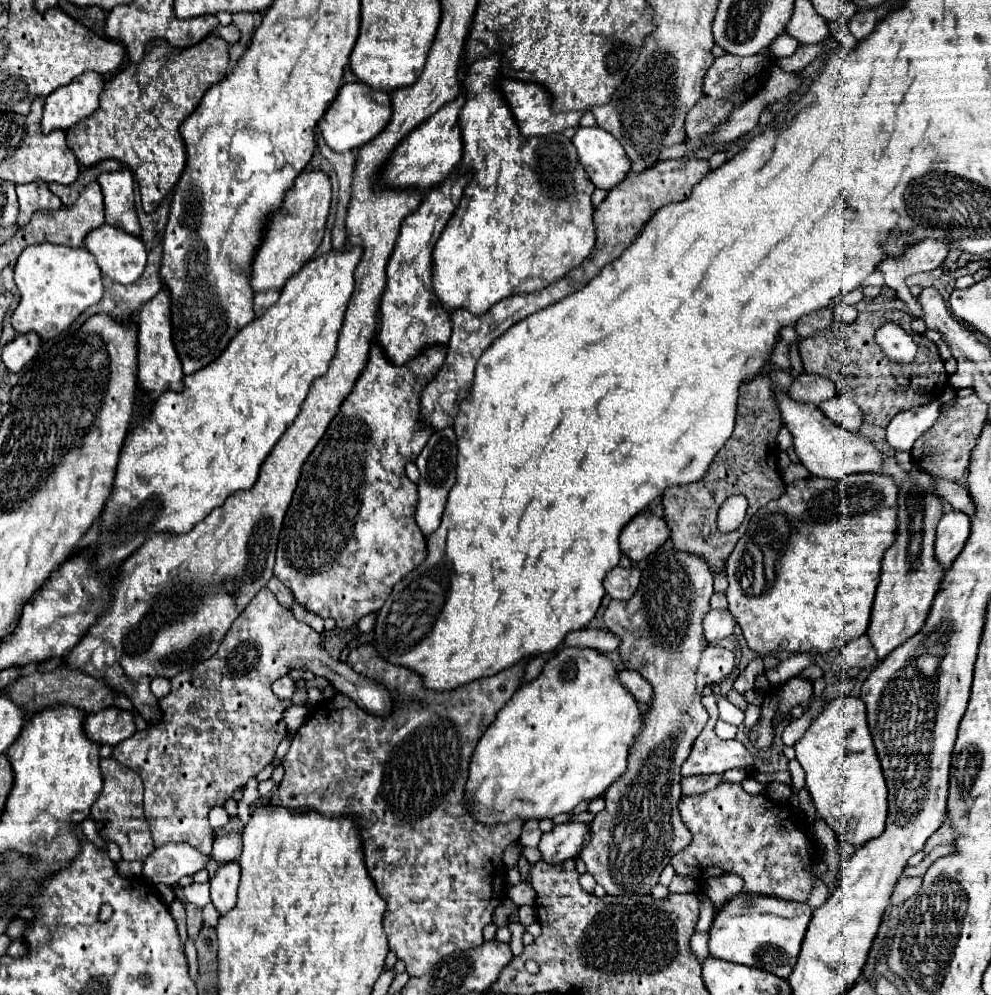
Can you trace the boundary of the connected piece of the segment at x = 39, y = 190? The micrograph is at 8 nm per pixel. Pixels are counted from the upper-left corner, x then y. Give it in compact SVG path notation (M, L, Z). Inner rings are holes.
M32 181L26 185L16 185L20 213L18 213L18 225L26 225L32 217L32 213L44 209L44 211L56 211L62 207L62 201L48 189L44 181Z

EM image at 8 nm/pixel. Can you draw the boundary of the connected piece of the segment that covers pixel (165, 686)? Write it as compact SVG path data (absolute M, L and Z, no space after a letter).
M156 677L154 681L152 681L152 693L154 693L154 697L164 697L164 695L168 695L168 691L170 691L170 681L168 679L164 679L164 677Z

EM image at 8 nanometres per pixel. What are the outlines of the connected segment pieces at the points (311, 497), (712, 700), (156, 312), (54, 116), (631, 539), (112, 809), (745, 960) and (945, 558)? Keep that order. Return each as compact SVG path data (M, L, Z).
M374 341L372 349L370 349L370 359L368 359L368 365L366 369L362 371L362 375L358 377L356 385L354 385L354 391L350 397L346 397L346 401L342 403L340 407L340 413L332 419L328 431L324 433L324 437L320 439L320 443L314 447L314 451L310 453L310 457L306 459L304 467L302 467L302 475L300 475L300 481L298 481L298 487L294 491L294 497L292 497L292 503L286 511L286 517L284 517L284 525L282 525L282 531L280 531L280 541L278 541L278 553L276 553L276 567L274 567L274 577L280 579L294 595L296 603L302 605L304 609L320 615L322 619L328 619L332 617L336 621L336 625L340 629L348 629L348 627L354 627L364 615L370 615L370 613L376 613L382 603L388 599L392 587L406 575L410 573L414 567L418 567L424 559L426 559L426 537L422 535L422 531L418 531L418 525L414 523L414 503L416 503L416 483L412 483L408 477L406 477L406 463L414 461L418 457L418 451L422 451L422 447L426 445L426 441L430 439L432 431L430 429L422 429L420 427L420 387L424 387L426 383L430 383L430 379L434 379L434 375L438 373L438 367L442 367L444 363L444 357L446 357L446 347L428 347L426 351L422 351L416 359L408 361L406 365L398 367L394 363L390 363L386 359L386 355L382 353L382 347Z
M702 697L702 705L708 711L708 723L704 731L692 745L692 753L682 765L682 775L708 775L708 773L724 773L728 769L740 767L744 771L754 771L754 757L740 741L722 741L714 735L714 723L718 721L716 697Z
M162 289L154 299L146 301L138 313L138 389L146 391L148 399L158 399L164 391L182 391L182 367L170 343L170 299Z
M94 71L82 73L72 83L50 93L44 103L42 131L66 131L80 119L86 119L98 107L98 95L102 93L102 77Z
M642 511L620 531L620 549L632 561L640 561L662 547L668 537L670 529L664 519L650 511Z
M112 757L100 759L100 771L104 787L90 809L90 819L96 823L96 831L102 839L112 841L120 847L124 861L144 861L154 851L154 843L150 829L146 827L144 809L142 809L142 793L144 793L142 779L138 773L120 765Z
M738 893L730 903L726 903L724 909L716 911L708 941L710 955L732 963L758 967L782 979L788 979L798 961L800 945L808 929L810 915L812 911L806 903L790 903L760 895L746 897L744 893Z
M958 511L944 513L936 531L934 557L942 569L950 569L970 535L970 517Z

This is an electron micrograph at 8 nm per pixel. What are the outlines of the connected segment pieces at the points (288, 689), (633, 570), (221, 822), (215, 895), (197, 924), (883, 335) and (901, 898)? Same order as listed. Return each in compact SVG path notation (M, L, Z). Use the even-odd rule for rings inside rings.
M286 675L286 677L280 677L280 679L274 683L272 689L274 689L274 693L276 693L280 699L290 699L290 697L296 693L296 681Z
M614 567L608 571L606 579L604 579L604 589L612 599L630 599L638 585L640 585L640 569L638 567Z
M214 807L214 809L210 811L210 825L218 831L218 829L222 829L226 823L228 823L228 813L224 811L224 807Z
M226 863L226 867L218 867L218 873L210 879L210 897L220 915L228 913L236 905L238 883L240 883L238 863Z
M188 905L188 907L186 907L186 915L188 915L188 921L186 921L186 925L188 925L188 935L190 935L192 941L196 941L200 929L202 929L202 925L204 925L204 923L202 923L202 909L196 907L196 905Z
M886 323L876 331L876 341L882 351L896 363L912 363L917 353L917 345L912 336L895 323Z
M922 877L900 879L900 881L896 883L896 889L894 889L892 897L890 897L890 903L892 903L892 905L902 905L908 897L912 897L912 895L918 891L920 885L922 885Z

